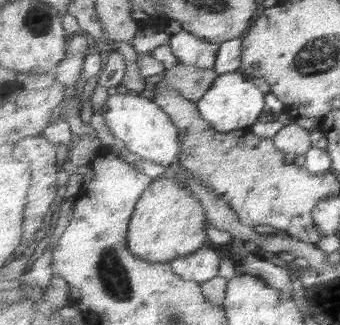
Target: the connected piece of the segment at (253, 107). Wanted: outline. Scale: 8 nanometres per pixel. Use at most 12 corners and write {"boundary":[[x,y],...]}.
{"boundary":[[243,70],[221,75],[199,101],[224,133],[251,129],[266,94]]}

